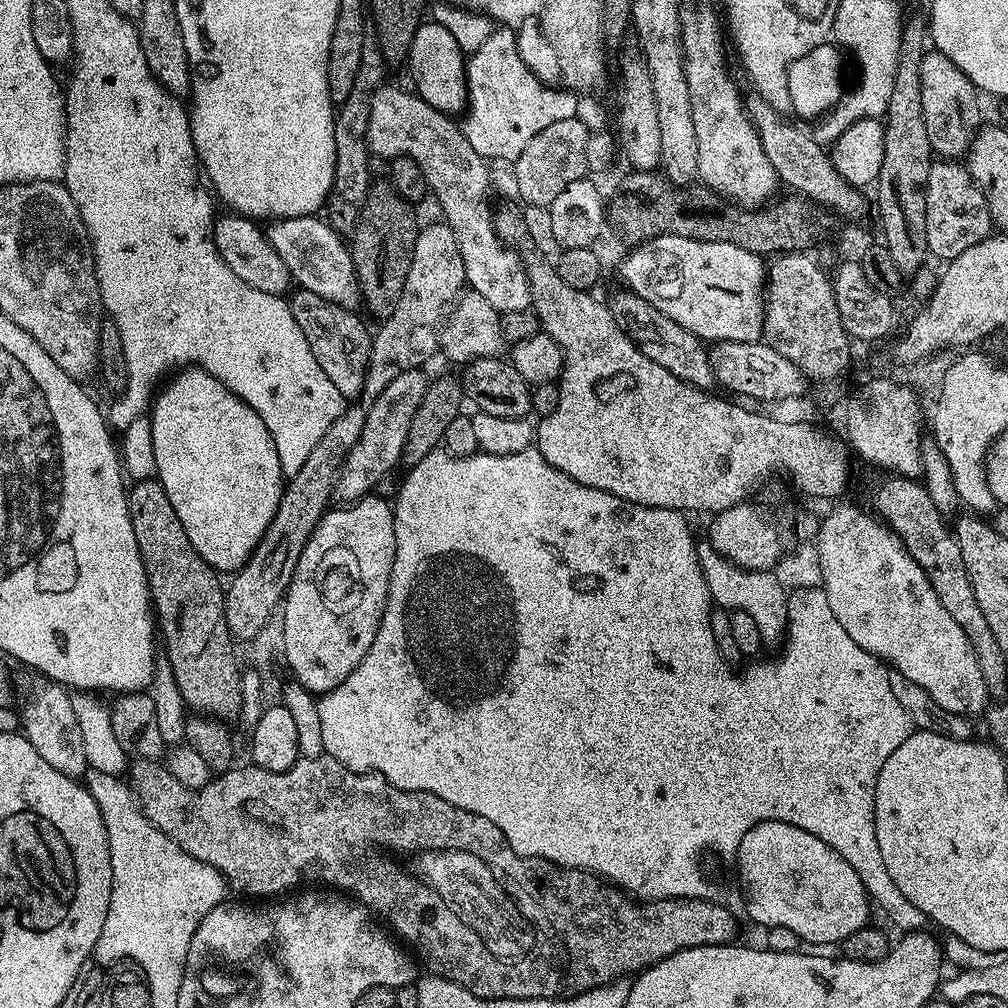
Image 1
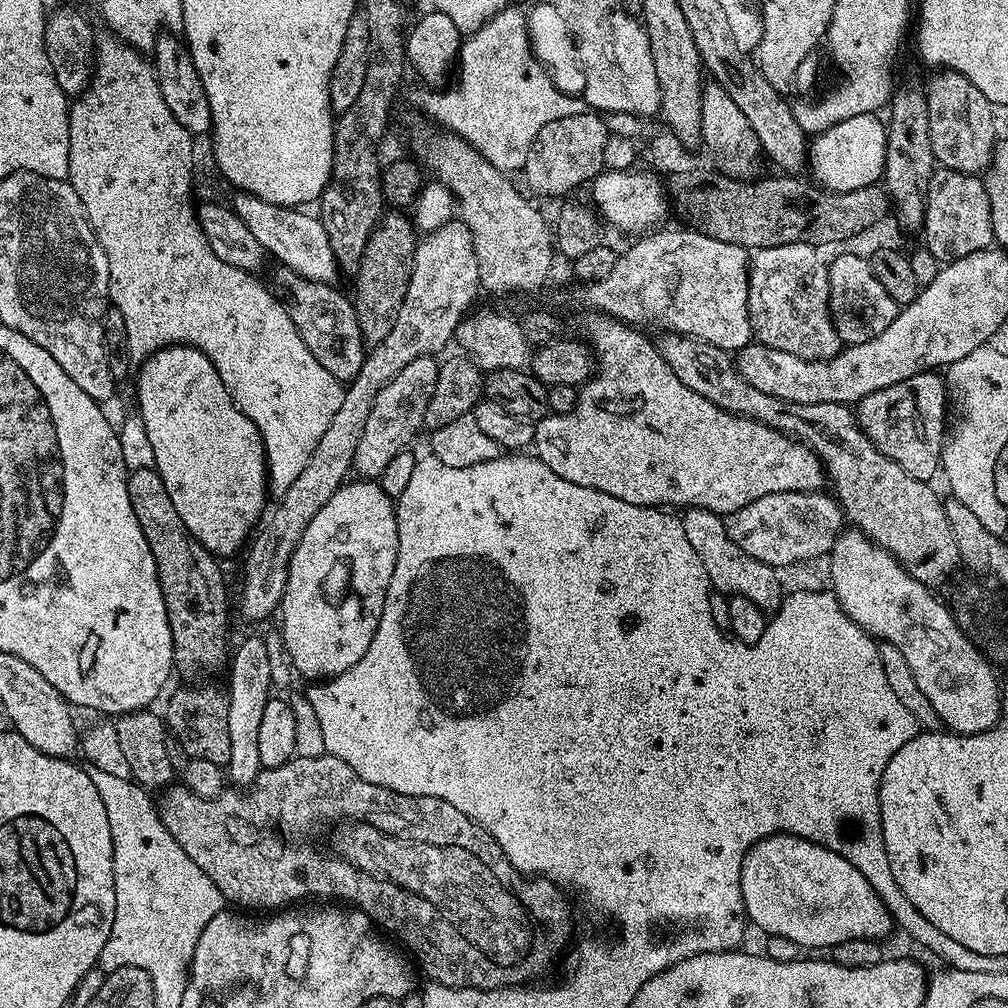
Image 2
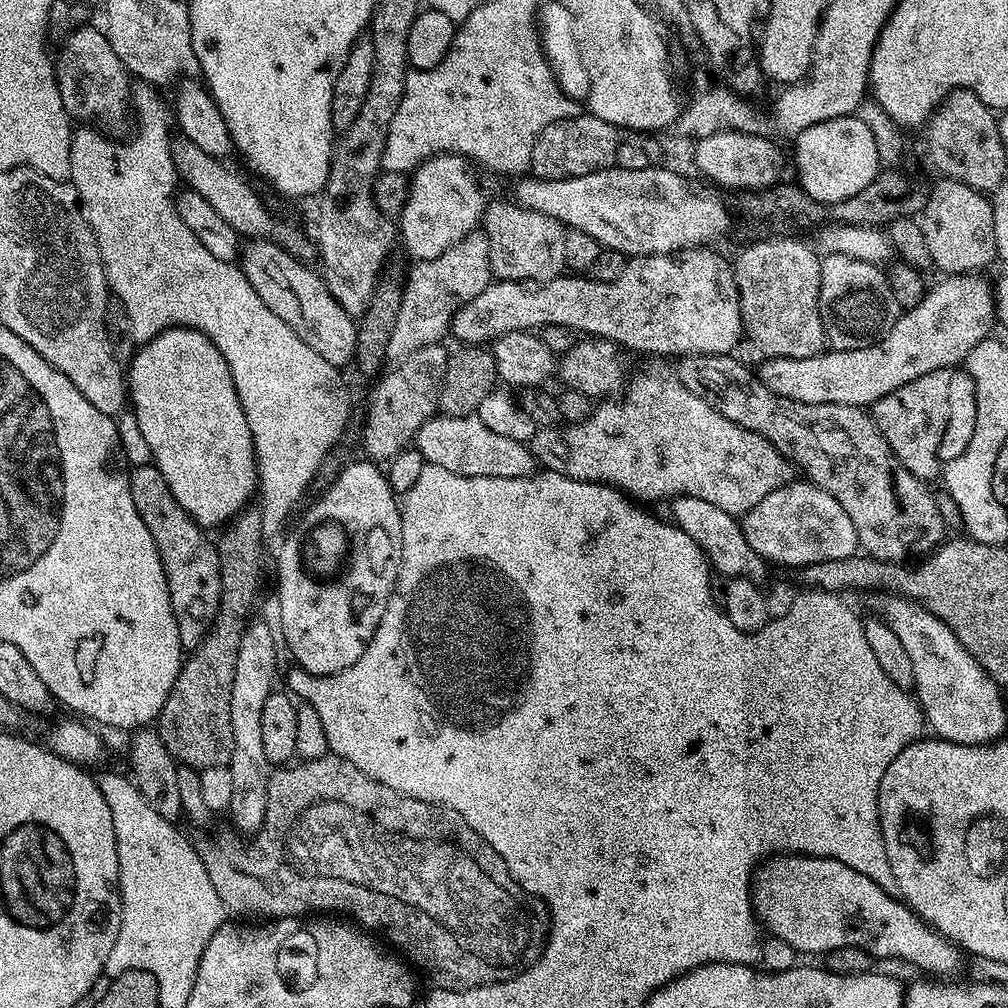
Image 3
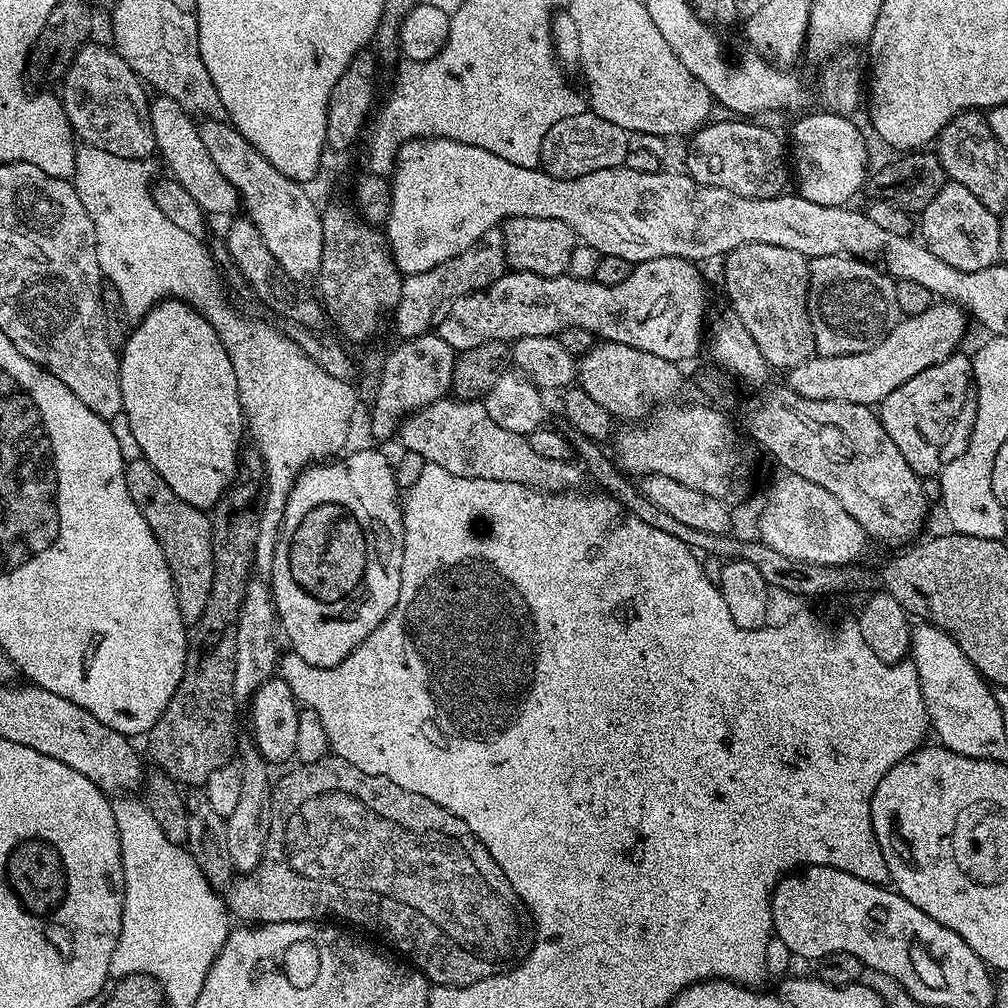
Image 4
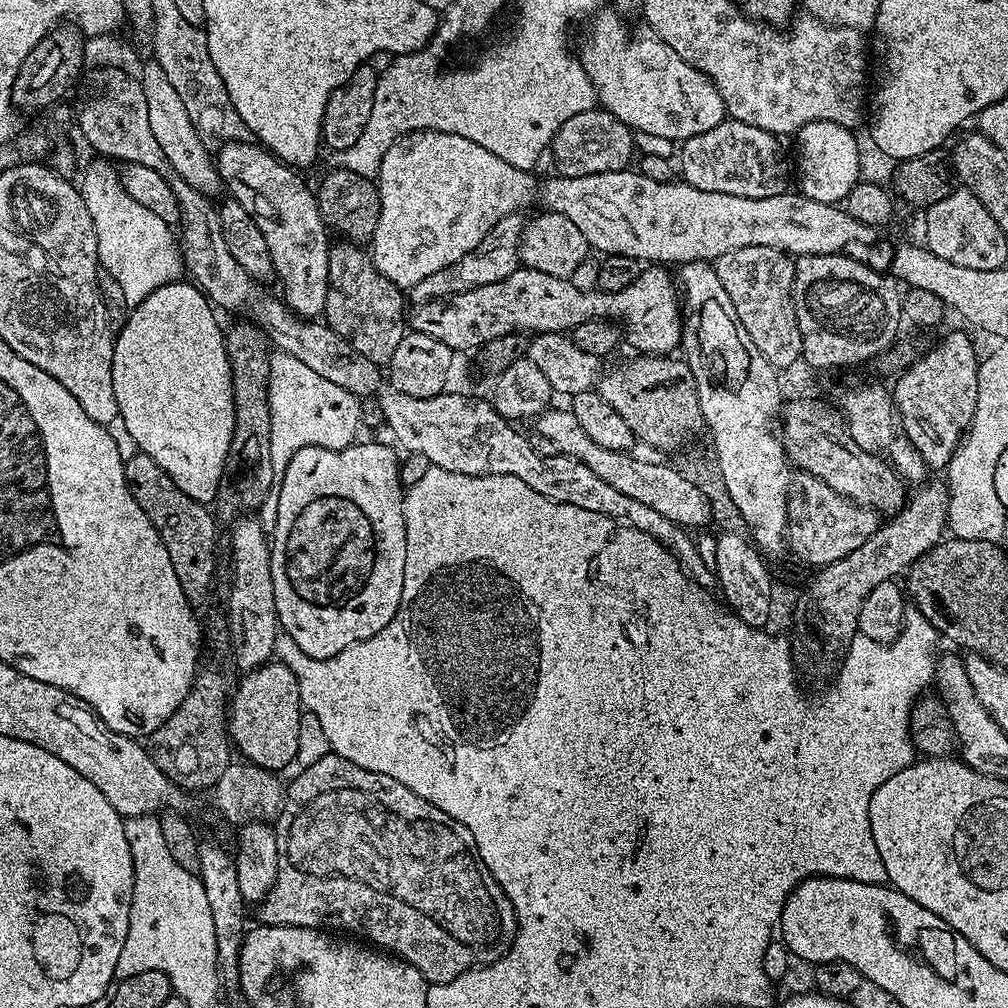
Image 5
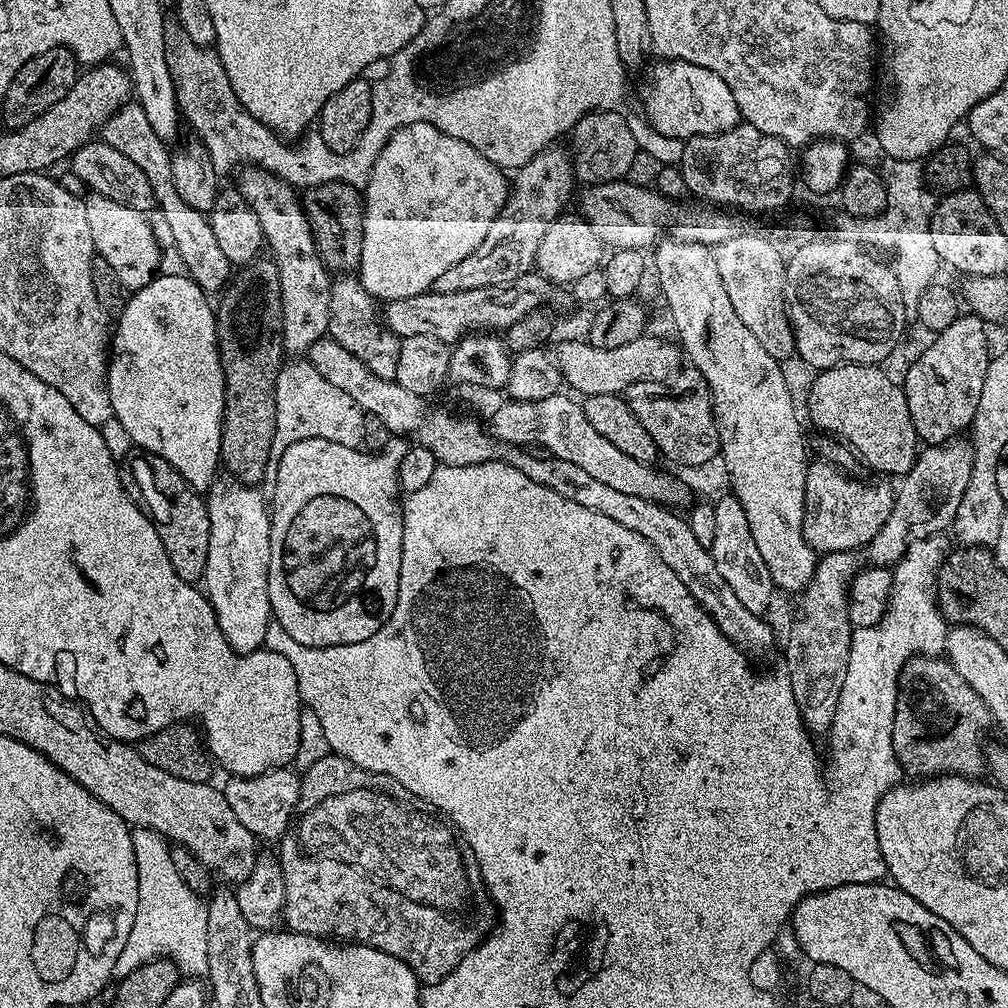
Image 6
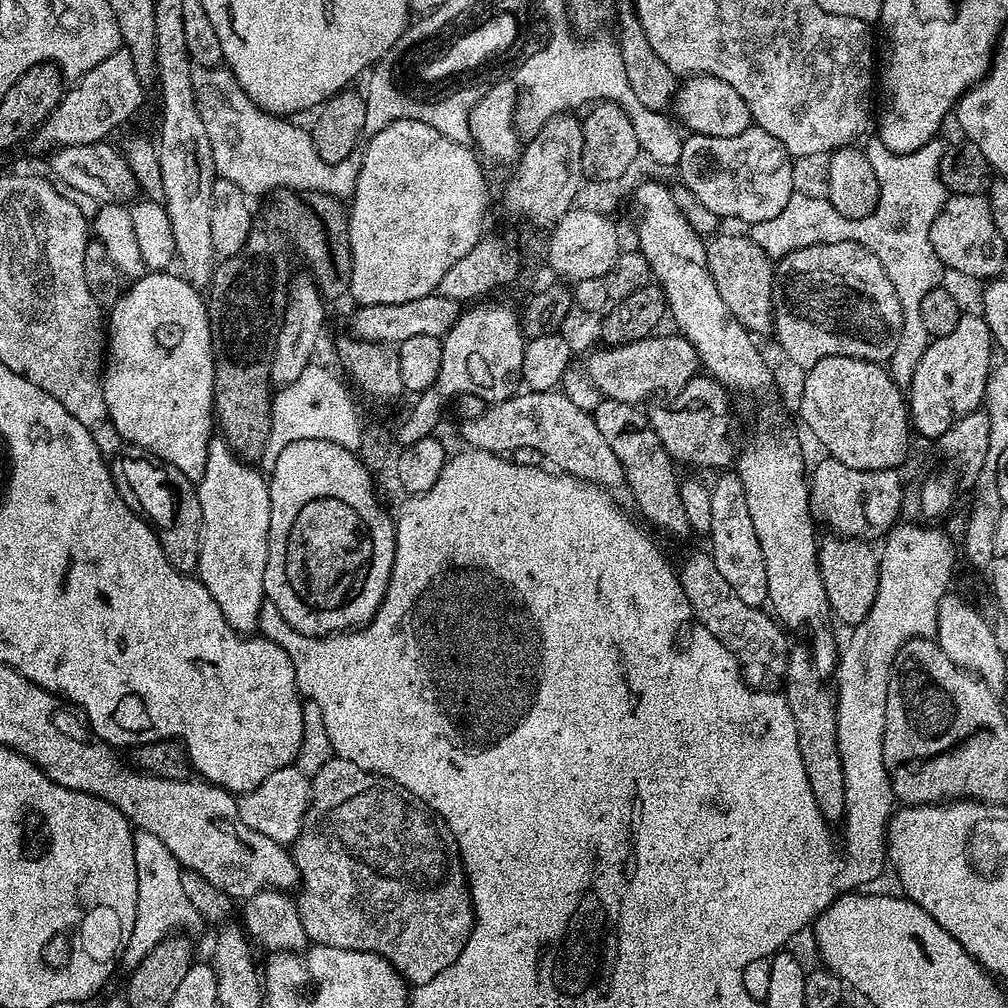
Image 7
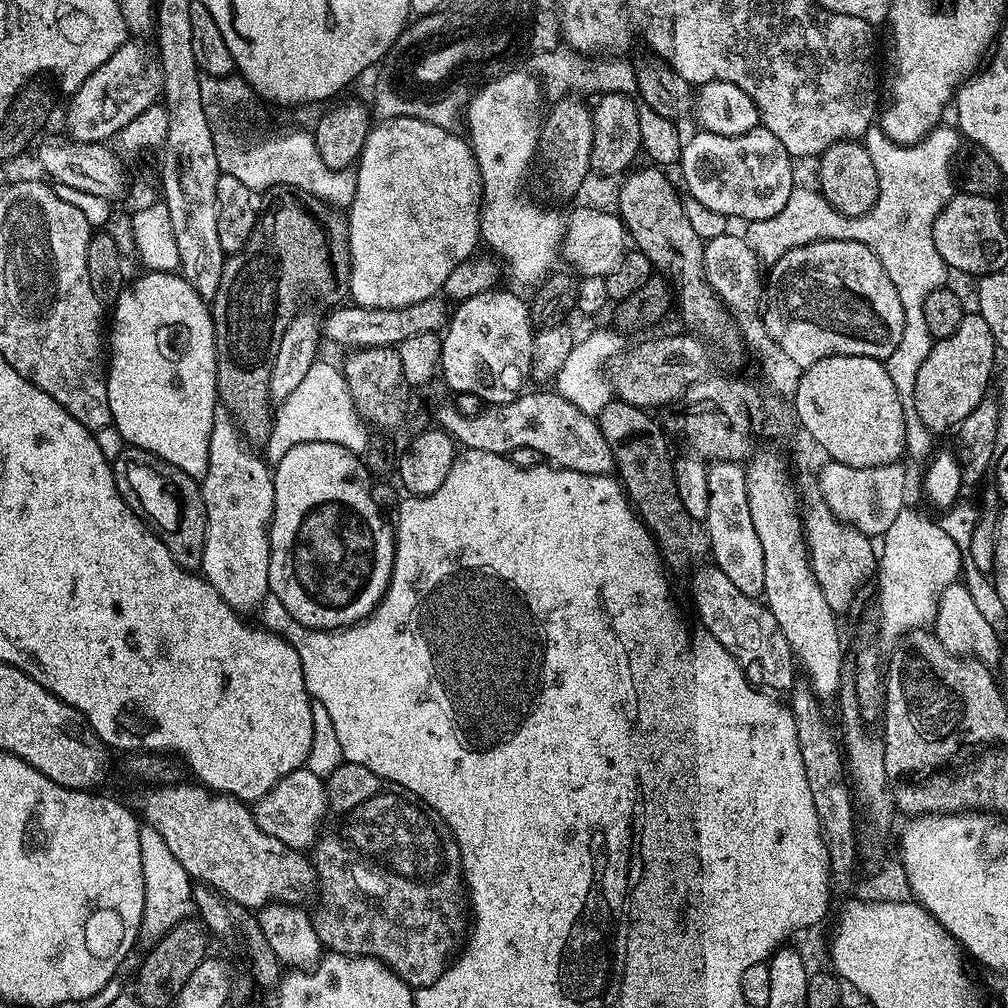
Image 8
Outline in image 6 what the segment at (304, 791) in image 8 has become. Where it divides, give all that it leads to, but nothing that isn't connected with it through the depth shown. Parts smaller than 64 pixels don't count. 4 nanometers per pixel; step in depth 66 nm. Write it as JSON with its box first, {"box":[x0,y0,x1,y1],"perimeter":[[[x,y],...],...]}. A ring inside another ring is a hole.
{"box":[222,767,301,841],"perimeter":[[[291,767],[275,768],[257,776],[232,776],[222,791],[226,802],[230,802],[230,810],[234,810],[238,822],[246,826],[261,841],[279,841],[288,831],[294,820],[296,803],[300,800],[301,777]]]}

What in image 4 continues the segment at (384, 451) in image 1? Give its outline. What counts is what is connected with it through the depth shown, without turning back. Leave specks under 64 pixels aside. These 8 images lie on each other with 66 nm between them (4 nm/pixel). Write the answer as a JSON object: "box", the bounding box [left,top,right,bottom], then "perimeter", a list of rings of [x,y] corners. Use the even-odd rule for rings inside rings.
{"box":[370,334,458,440],"perimeter":[[[435,334],[415,336],[412,340],[401,339],[400,345],[384,357],[384,369],[376,401],[370,405],[372,432],[380,440],[397,435],[405,416],[430,406],[435,400],[445,399],[452,391],[452,371],[458,353]]]}

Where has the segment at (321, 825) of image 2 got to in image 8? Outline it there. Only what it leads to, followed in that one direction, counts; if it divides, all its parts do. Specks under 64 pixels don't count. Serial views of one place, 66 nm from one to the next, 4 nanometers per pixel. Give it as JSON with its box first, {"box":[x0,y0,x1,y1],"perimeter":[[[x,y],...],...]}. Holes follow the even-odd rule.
{"box":[312,762,462,990],"perimeter":[[[347,762],[340,764],[338,770],[334,770],[334,774],[326,777],[326,787],[328,789],[330,816],[331,820],[333,819],[332,833],[328,837],[325,835],[314,848],[314,853],[316,852],[316,856],[314,855],[314,867],[319,883],[322,885],[322,896],[324,892],[324,912],[315,913],[312,916],[312,925],[316,928],[321,945],[328,952],[337,952],[343,956],[369,956],[375,960],[380,960],[413,990],[430,986],[444,972],[450,957],[453,955],[452,931],[455,930],[456,919],[460,916],[457,904],[460,896],[462,900],[460,847],[457,846],[452,833],[449,832],[448,827],[444,825],[439,816],[425,808],[419,800],[413,798],[398,785],[392,784],[388,780],[383,780],[378,774],[366,770],[366,766],[358,766]]]}

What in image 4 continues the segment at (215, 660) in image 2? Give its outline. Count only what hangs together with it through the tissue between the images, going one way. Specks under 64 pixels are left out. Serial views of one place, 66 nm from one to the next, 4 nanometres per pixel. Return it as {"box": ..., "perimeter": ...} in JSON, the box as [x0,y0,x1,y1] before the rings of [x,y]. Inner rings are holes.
{"box":[124,459,214,622],"perimeter":[[[146,459],[127,461],[124,465],[124,473],[126,474],[126,490],[130,490],[130,498],[134,498],[142,518],[146,518],[146,526],[154,530],[154,538],[158,538],[162,546],[162,554],[170,566],[170,574],[178,598],[178,610],[185,621],[194,622],[202,614],[202,610],[206,610],[206,598],[210,598],[210,586],[214,582],[212,521],[209,513],[203,508],[190,506],[190,502],[178,498],[178,494],[174,494],[174,490],[166,486],[166,478],[162,478],[162,474],[158,474],[158,470],[154,470],[154,466],[150,466],[150,462]]]}

